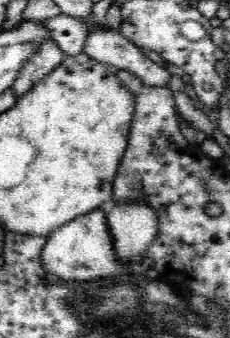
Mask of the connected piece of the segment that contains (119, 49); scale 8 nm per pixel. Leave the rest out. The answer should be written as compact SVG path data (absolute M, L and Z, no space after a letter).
M96 25L89 30L87 36L83 52L97 62L127 69L138 76L144 86L165 88L169 85L173 75L165 66L152 62L134 41L118 33L118 30L110 29L106 25Z

